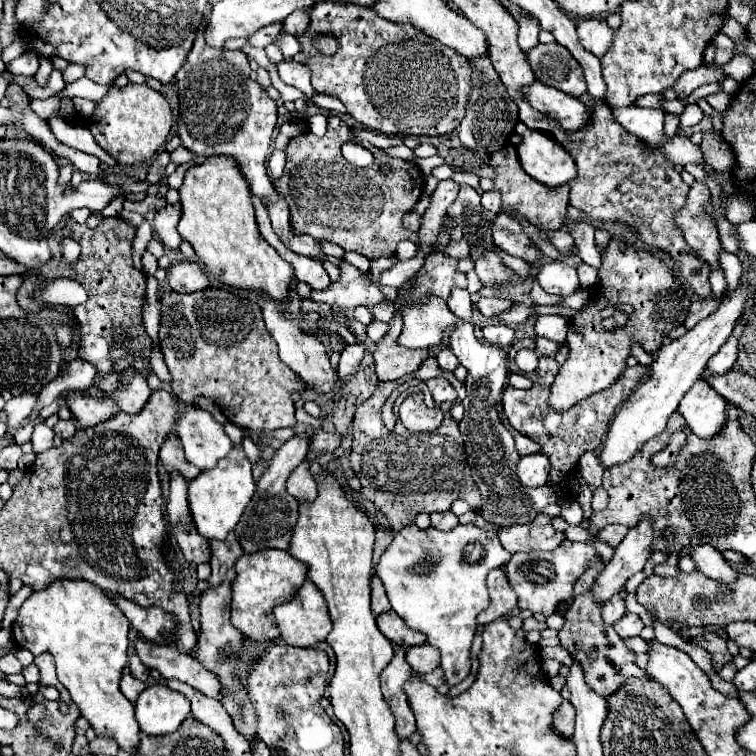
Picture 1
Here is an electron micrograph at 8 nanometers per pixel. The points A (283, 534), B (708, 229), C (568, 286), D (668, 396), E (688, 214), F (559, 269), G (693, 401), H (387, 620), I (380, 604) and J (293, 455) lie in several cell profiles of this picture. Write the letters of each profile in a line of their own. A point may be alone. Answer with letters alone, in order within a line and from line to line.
A J
B E
C F
D
G
H
I

